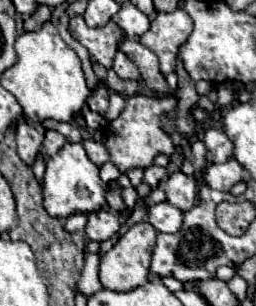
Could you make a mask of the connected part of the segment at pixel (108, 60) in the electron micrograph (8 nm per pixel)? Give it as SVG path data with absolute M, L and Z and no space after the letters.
M74 17L70 19L70 35L90 51L92 61L102 63L108 69L112 67L114 53L118 51L122 39L122 29L114 21L110 21L104 27L92 29L82 17Z

